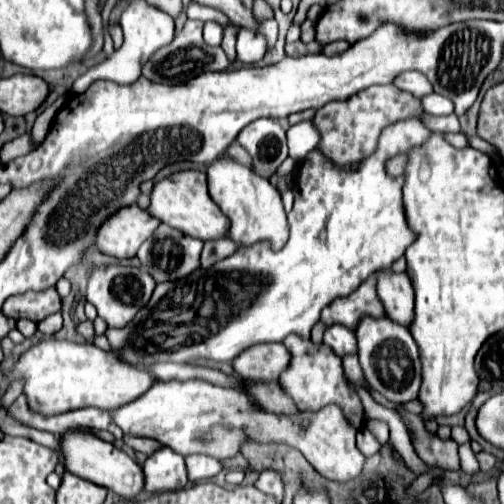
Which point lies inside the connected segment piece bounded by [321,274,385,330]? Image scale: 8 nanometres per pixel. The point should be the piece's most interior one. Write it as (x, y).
(347, 311)

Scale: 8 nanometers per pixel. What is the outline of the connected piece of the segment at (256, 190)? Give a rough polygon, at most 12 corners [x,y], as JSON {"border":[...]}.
{"border":[[221,156],[209,194],[229,218],[227,238],[289,238],[281,194],[251,168]]}

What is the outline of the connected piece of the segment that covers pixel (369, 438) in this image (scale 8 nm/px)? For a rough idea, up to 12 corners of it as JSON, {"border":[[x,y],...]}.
{"border":[[367,428],[358,430],[356,445],[363,456],[373,456],[381,448]]}

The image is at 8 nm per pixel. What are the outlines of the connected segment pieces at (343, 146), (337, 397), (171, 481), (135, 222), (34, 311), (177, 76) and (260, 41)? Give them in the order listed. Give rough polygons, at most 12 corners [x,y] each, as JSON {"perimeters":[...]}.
{"perimeters":[[[369,86],[311,120],[317,150],[361,162],[385,126],[425,114],[413,94]],[[289,334],[279,384],[299,410],[341,406],[355,428],[363,404],[341,358],[323,342]],[[167,446],[141,468],[145,492],[181,489],[185,458]],[[137,204],[97,230],[97,248],[133,258],[159,220]],[[55,288],[11,296],[3,304],[9,318],[41,322],[61,310]],[[187,20],[175,40],[145,66],[143,76],[181,84],[231,62]],[[237,30],[237,58],[255,64],[265,52],[265,38]]]}

